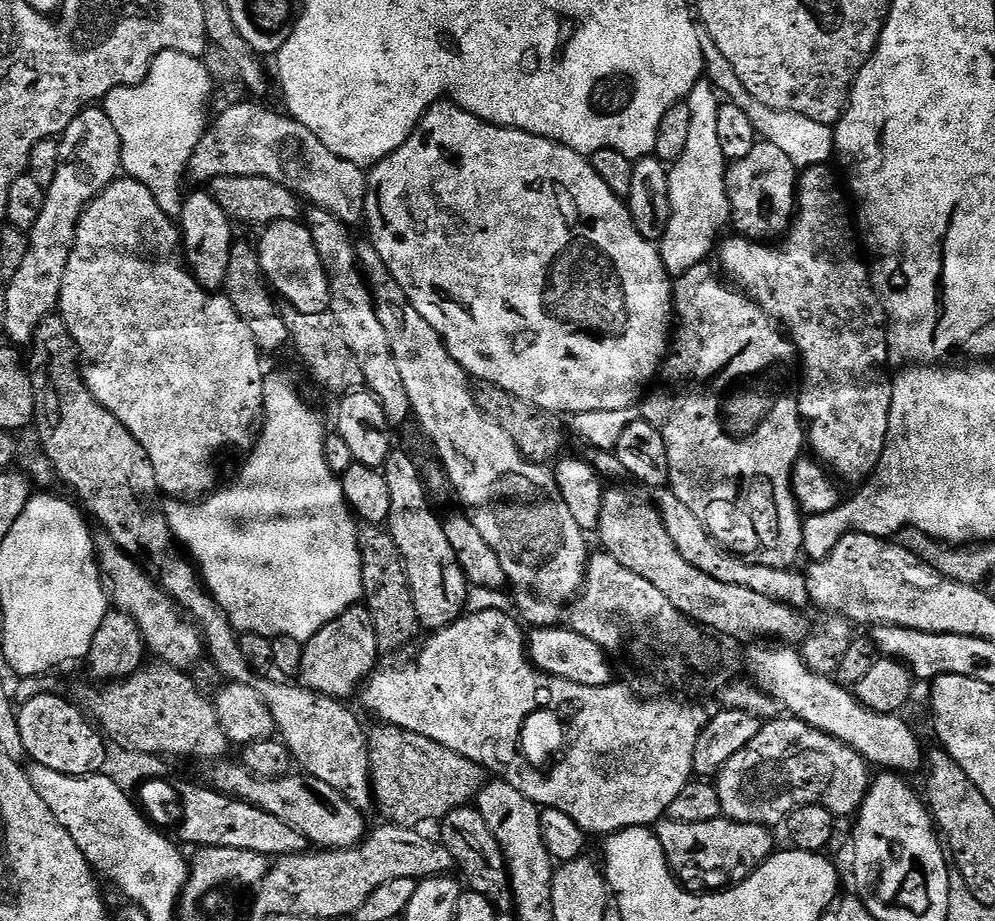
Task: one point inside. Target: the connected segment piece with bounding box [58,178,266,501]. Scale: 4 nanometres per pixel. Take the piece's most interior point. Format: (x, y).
(175, 363)

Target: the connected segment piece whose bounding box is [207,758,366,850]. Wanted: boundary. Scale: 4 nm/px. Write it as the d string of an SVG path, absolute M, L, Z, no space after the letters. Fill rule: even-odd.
M224 758L213 763L208 772L207 783L226 796L237 800L245 800L248 804L266 810L266 814L274 814L274 818L282 818L286 826L294 826L308 839L309 845L321 849L349 848L359 844L366 835L364 828L365 813L355 808L334 786L326 786L318 778L307 774L289 774L269 778L255 776L243 763L231 764L231 759Z

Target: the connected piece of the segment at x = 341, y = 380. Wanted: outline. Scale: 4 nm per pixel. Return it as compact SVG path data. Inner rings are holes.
M297 308L287 309L284 321L291 347L296 347L302 363L308 367L308 372L324 388L330 388L335 394L354 392L364 388L362 366L358 366L358 358L350 350L344 340L342 326L334 318L331 310L322 314L302 314Z

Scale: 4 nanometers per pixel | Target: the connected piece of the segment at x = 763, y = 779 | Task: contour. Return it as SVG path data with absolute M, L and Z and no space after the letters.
M772 718L746 747L738 750L734 758L726 762L715 777L716 793L721 813L727 819L739 824L762 824L773 826L787 821L788 815L796 808L807 804L821 804L837 818L851 817L860 811L860 803L868 793L870 783L870 765L863 756L859 756L850 746L843 744L817 728L811 728L806 722L795 718Z

